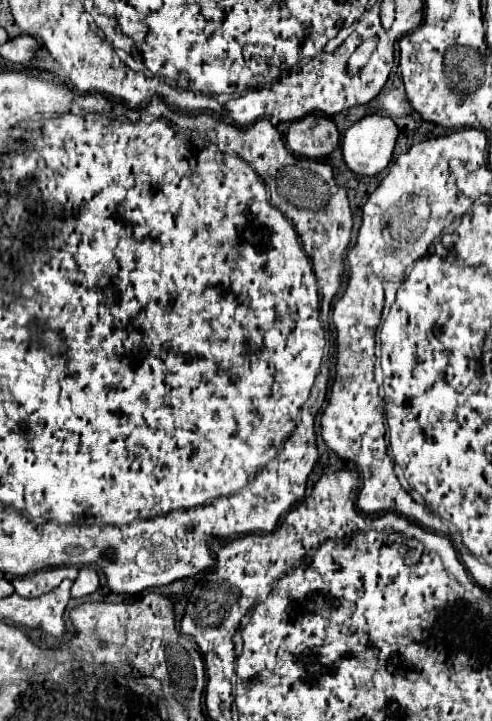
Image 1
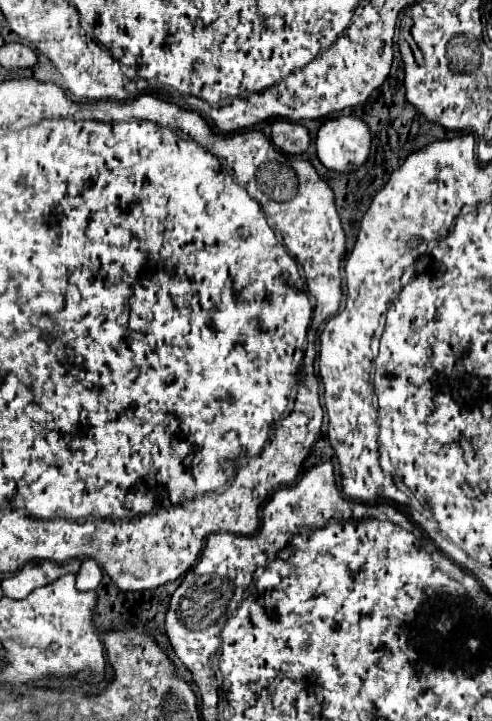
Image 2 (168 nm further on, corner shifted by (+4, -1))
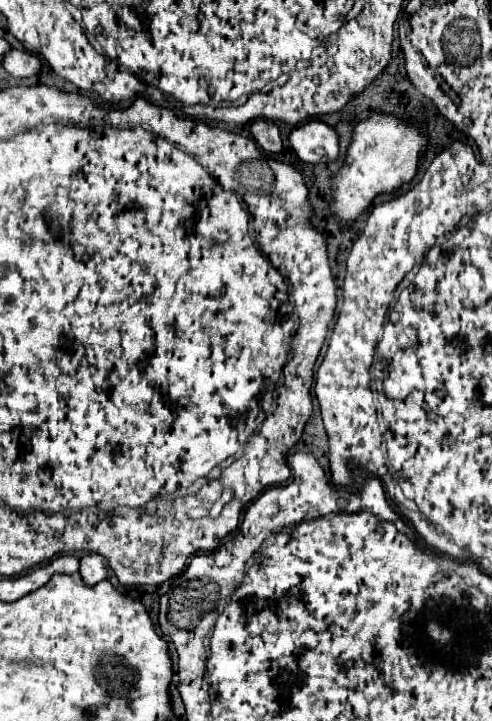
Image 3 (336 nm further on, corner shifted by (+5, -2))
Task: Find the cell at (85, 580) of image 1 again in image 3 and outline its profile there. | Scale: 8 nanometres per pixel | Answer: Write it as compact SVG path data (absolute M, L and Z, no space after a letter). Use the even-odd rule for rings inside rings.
M84 555L80 559L80 575L88 587L100 583L102 579L106 579L104 559L100 555Z

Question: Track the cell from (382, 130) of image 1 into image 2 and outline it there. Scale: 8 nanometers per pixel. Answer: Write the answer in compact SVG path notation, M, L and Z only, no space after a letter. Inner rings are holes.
M337 116L321 124L315 136L315 152L319 162L337 172L347 172L349 166L365 164L369 156L369 128L351 116Z

